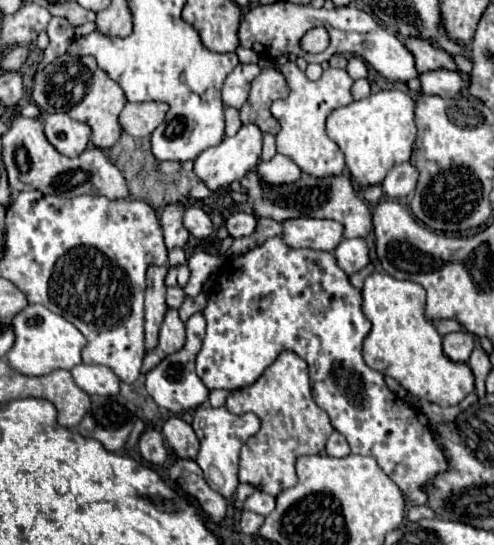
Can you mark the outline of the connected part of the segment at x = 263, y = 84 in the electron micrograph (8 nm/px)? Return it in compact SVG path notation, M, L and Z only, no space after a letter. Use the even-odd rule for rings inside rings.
M277 67L263 69L251 83L251 95L241 109L243 123L255 123L263 133L277 133L279 123L273 119L269 107L277 99L285 99L289 95L289 87L285 83L283 73Z

